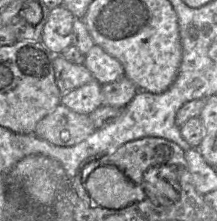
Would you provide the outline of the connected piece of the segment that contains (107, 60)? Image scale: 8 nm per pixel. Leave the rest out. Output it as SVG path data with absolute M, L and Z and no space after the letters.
M96 44L85 54L84 66L101 85L114 82L124 76L121 63Z

